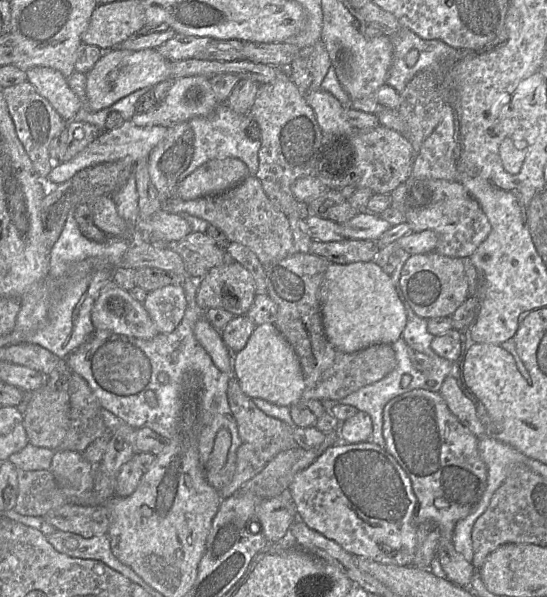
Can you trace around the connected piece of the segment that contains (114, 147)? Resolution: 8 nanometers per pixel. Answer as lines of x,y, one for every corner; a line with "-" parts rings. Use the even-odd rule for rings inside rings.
131,119
127,120
117,128
103,131
98,138
69,161
54,163
47,178
53,184
61,184
73,177
78,171
97,164
120,160
136,164
141,160
148,159
151,151
165,137
167,130
168,128
160,125
139,127

